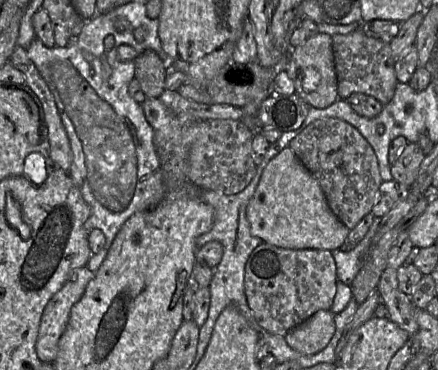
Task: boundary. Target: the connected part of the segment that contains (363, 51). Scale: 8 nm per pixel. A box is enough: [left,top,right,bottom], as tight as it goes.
[332,28,398,105]

